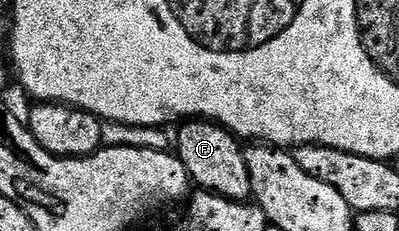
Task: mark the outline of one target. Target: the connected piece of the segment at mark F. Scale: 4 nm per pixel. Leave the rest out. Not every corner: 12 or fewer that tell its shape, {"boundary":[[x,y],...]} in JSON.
{"boundary":[[207,119],[181,122],[175,154],[189,180],[253,198],[245,148]]}

